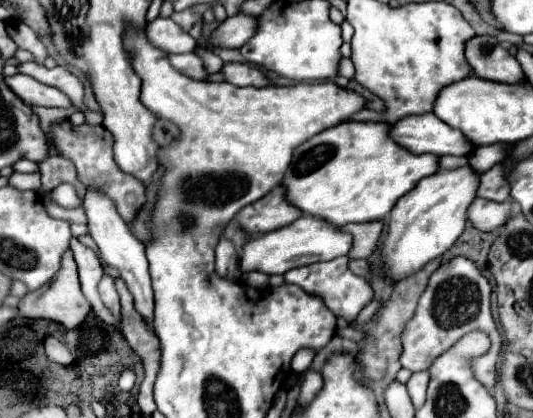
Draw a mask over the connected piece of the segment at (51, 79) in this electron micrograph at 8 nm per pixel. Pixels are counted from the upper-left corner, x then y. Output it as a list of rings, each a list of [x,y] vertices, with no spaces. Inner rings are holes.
[[[21,63],[19,71],[35,77],[37,81],[41,81],[45,85],[59,87],[63,93],[71,95],[71,101],[73,101],[75,107],[81,107],[81,103],[83,103],[83,83],[71,71],[67,71],[63,67],[47,69],[39,63]]]

